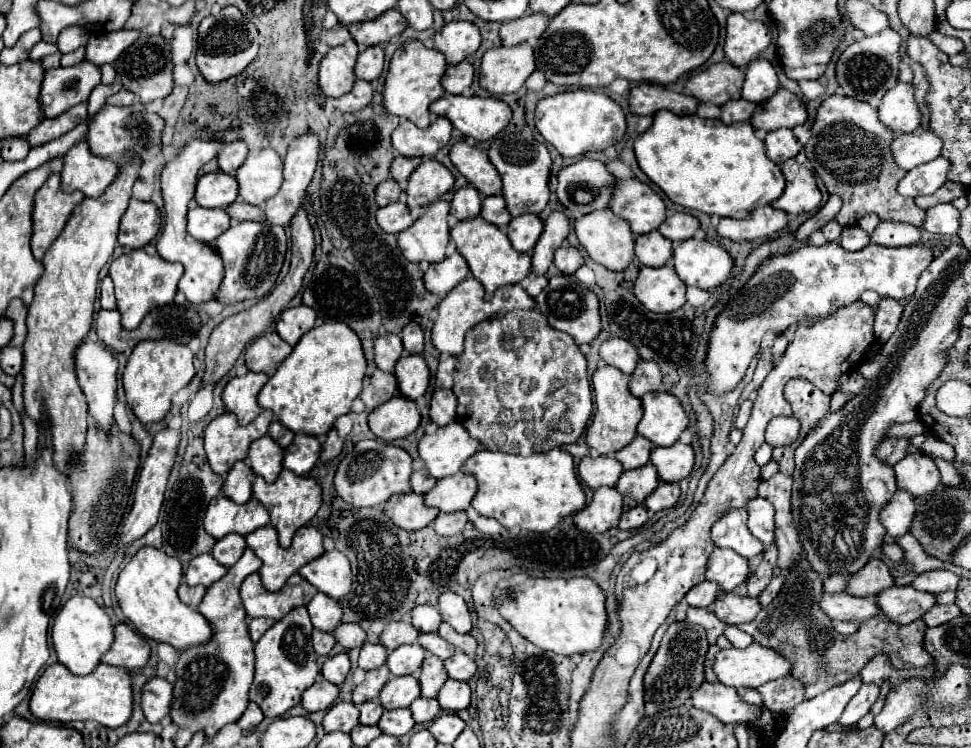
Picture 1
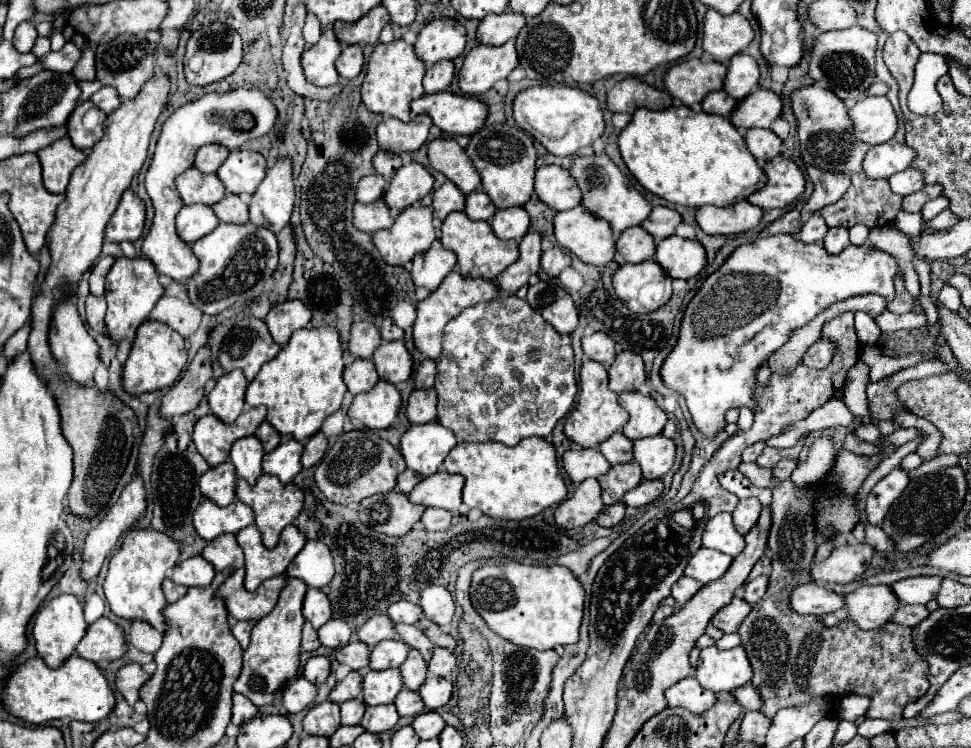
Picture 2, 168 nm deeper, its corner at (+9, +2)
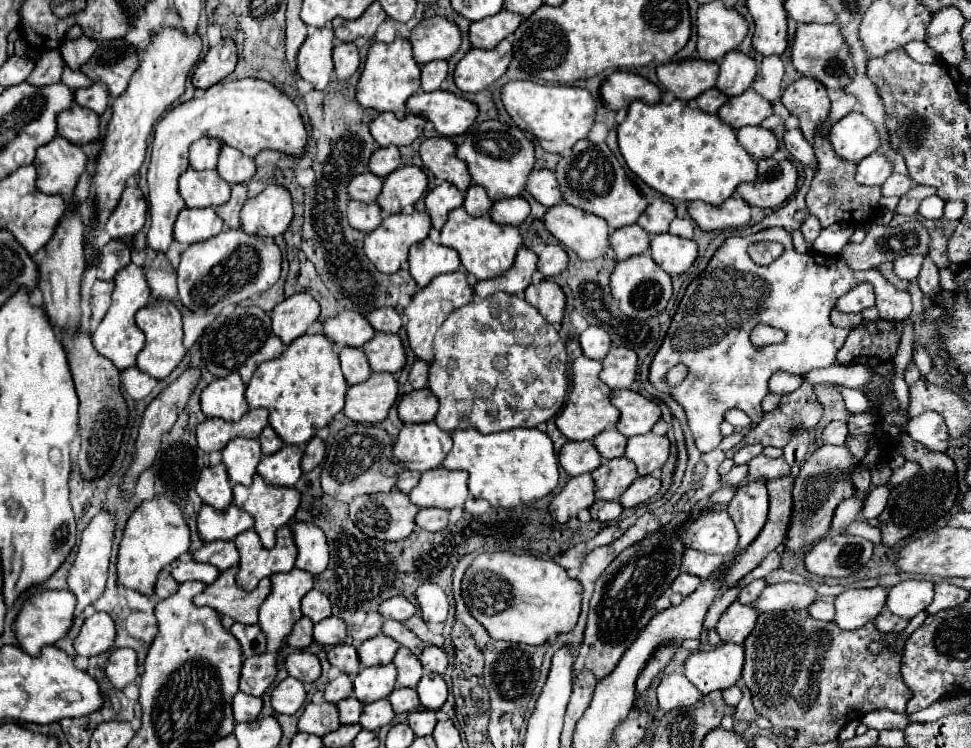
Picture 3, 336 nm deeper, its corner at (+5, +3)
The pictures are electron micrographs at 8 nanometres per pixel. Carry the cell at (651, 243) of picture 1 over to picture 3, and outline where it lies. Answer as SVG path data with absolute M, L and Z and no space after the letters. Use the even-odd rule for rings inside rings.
M628 225L610 235L610 245L618 259L628 259L650 249L650 235L646 235L638 225Z

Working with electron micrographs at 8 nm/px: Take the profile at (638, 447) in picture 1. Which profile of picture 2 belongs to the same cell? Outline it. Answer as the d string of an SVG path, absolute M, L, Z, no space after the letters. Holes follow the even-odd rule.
M616 432L608 440L598 444L598 450L610 464L624 464L632 460L632 440L628 440L622 432Z

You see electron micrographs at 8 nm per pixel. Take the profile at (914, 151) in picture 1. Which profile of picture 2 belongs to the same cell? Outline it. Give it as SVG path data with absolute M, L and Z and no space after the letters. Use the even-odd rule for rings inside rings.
M886 142L886 144L878 144L872 146L866 152L864 158L864 174L872 180L878 178L890 178L892 174L906 170L910 166L910 162L914 160L914 150L908 148L906 144L898 144L898 142Z

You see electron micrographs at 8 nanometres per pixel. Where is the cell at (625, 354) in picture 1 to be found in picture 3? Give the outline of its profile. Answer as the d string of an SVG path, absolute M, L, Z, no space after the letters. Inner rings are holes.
M588 327L580 335L580 347L586 357L602 361L604 355L608 353L608 349L612 347L612 341L608 339L608 333L602 327Z

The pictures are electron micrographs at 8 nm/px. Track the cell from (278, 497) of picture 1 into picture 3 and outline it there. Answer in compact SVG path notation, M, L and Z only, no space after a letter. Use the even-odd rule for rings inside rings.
M260 475L254 477L250 487L244 485L234 485L234 505L248 511L254 517L254 529L262 539L262 545L266 549L272 549L276 543L276 531L284 527L288 521L294 519L294 513L300 505L300 491L294 487L274 487L268 485Z

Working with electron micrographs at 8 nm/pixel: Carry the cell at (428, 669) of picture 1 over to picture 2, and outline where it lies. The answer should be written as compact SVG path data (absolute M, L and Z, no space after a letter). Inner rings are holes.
M410 650L408 652L408 658L404 660L404 664L400 666L400 672L402 672L402 682L408 690L418 690L424 682L424 676L428 674L428 668L426 668L426 662L424 658L420 656L420 652L416 650Z

